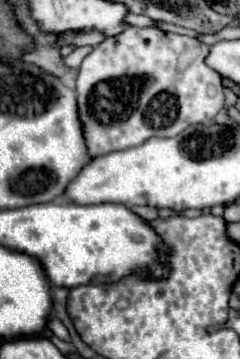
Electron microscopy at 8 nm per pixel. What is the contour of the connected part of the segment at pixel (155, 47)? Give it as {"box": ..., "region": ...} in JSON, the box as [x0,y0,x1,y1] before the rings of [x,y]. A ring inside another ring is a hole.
{"box":[76,26,224,156],"region":[[[136,26],[94,46],[76,80],[90,156],[134,148],[152,136],[176,136],[190,124],[214,120],[224,108],[224,86],[222,76],[204,62],[208,54],[210,46],[198,38]]]}

